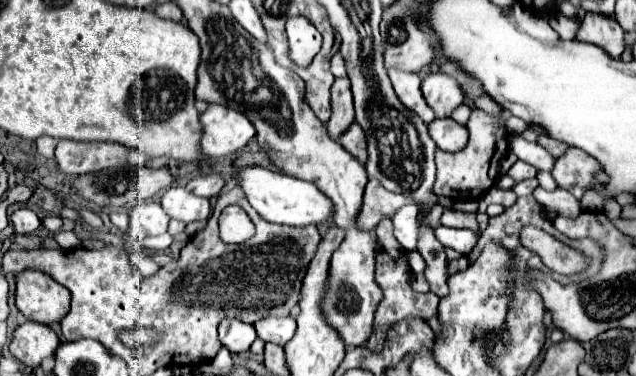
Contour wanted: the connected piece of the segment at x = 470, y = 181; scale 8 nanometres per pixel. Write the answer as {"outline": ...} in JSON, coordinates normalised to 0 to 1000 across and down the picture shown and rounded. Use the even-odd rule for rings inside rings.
{"outline":[[[745,285],[742,306],[736,316],[736,386],[726,402],[717,407],[701,407],[701,402],[686,402],[686,481],[682,481],[682,513],[686,519],[701,519],[714,535],[726,529],[755,529],[777,487],[783,471],[783,428],[786,418],[799,402],[802,380],[802,354],[796,343],[796,301],[770,306],[761,301],[758,290]]]}

